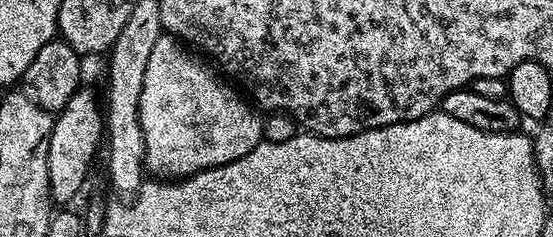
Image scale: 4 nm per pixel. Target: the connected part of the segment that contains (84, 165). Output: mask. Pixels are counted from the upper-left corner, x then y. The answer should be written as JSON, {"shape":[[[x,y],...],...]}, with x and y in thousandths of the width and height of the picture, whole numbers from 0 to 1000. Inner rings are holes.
{"shape":[[[145,367],[125,435],[108,460],[99,494],[99,532],[89,570],[89,789],[92,793],[92,844],[101,869],[114,873],[119,848],[128,848],[150,797],[150,776],[157,764],[157,726],[165,713],[165,675],[172,662],[172,641],[181,641],[183,591],[190,570],[190,477],[183,456],[183,426],[172,414],[172,392],[156,367]]]}

